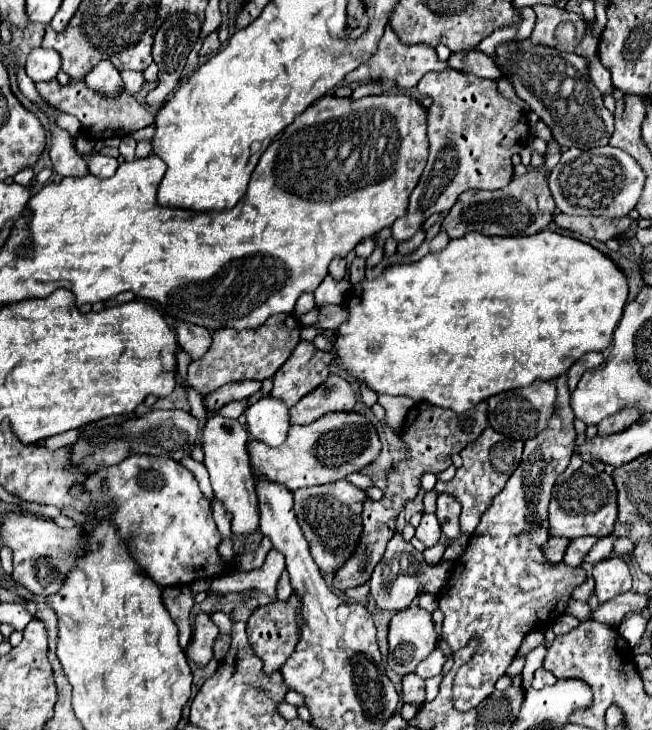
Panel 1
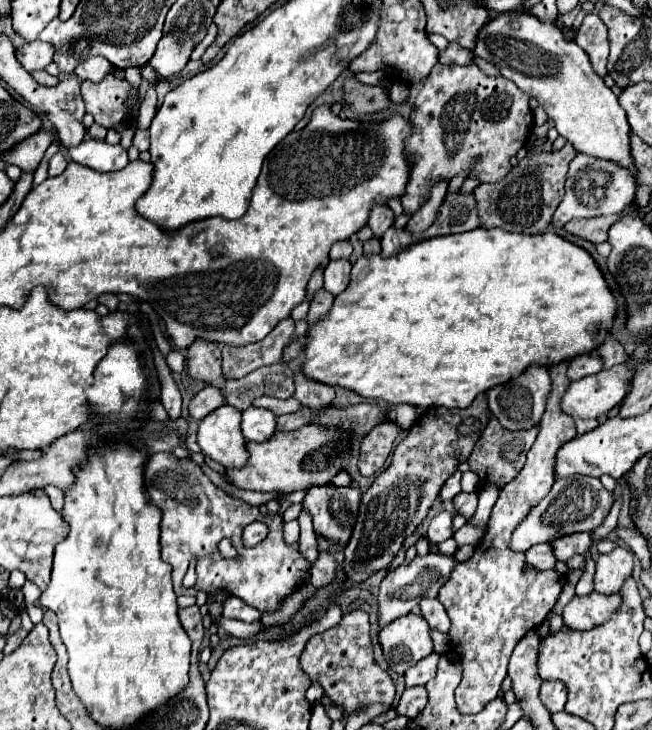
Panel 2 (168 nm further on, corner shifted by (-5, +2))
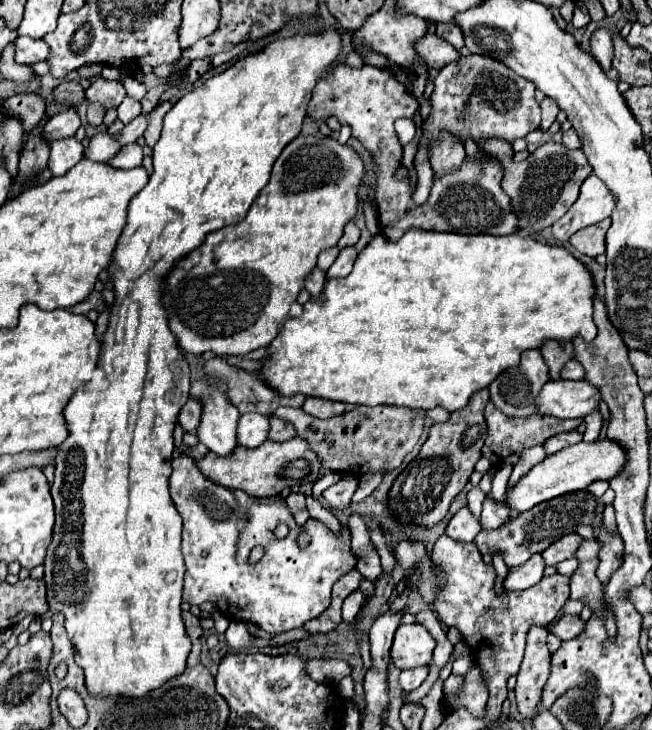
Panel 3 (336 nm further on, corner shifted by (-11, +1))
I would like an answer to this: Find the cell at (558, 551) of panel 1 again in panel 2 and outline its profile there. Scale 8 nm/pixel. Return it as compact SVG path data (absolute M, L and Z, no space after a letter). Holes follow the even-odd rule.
M548 543L542 545L534 545L534 549L526 551L526 565L544 571L544 569L552 569L556 563L554 555L552 555L552 547Z

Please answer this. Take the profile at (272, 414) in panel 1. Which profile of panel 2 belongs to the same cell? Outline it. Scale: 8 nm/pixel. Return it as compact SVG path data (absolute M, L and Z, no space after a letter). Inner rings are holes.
M250 407L242 413L242 435L246 441L266 441L274 435L276 427L276 415L270 413L268 409L260 407Z

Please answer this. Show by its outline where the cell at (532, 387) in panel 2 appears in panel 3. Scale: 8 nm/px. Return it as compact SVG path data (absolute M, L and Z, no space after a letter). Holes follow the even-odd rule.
M526 350L522 354L522 362L518 368L506 370L504 374L500 374L500 378L496 378L488 390L492 390L492 404L502 410L506 416L518 416L518 418L528 418L532 414L538 414L536 408L536 396L540 394L542 386L548 382L548 366L540 354L540 350Z

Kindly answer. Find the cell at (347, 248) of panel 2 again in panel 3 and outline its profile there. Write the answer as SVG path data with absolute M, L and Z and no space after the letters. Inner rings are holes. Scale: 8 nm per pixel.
M350 222L350 224L344 228L344 236L340 238L338 248L342 250L342 248L346 248L346 246L354 246L354 244L358 242L358 238L360 238L360 230L356 228L356 224Z

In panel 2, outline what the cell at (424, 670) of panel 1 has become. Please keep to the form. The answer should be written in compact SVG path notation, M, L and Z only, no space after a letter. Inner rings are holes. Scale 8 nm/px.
M432 653L430 657L418 661L416 665L412 665L406 673L404 673L404 683L406 687L416 687L416 685L426 685L434 673L436 673L436 665L438 665L438 655Z

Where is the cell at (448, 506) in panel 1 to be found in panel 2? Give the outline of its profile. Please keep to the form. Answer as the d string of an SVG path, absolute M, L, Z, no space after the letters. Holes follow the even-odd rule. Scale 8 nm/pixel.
M460 493L454 497L454 505L456 505L456 511L460 511L466 519L470 519L474 513L476 513L476 507L478 507L478 493Z

